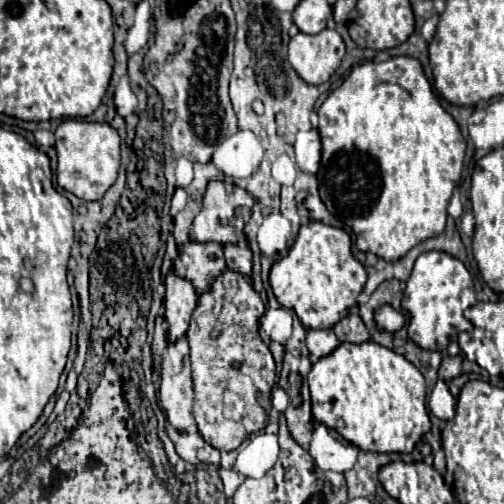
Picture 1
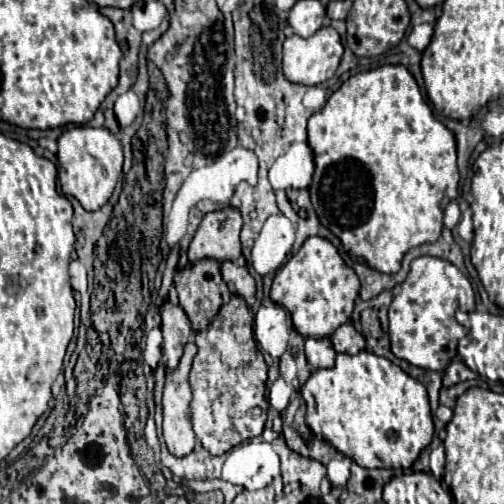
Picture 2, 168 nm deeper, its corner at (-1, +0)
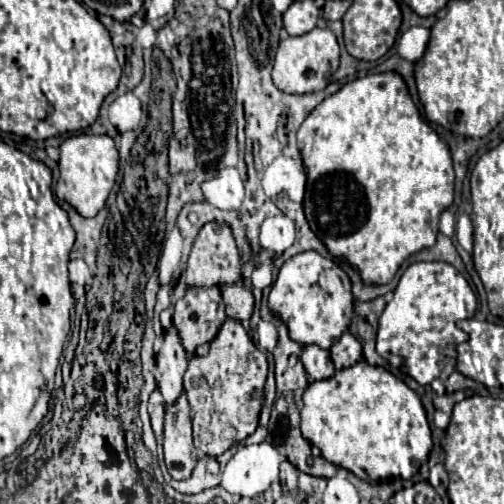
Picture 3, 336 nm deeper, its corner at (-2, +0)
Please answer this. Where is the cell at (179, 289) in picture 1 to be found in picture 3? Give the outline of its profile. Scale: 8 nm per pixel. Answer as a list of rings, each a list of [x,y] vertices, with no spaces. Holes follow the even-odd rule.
[[[172,325],[162,341],[162,349],[156,357],[158,367],[158,389],[164,397],[164,403],[174,403],[182,393],[182,375],[188,365],[188,353],[180,345],[176,327]]]

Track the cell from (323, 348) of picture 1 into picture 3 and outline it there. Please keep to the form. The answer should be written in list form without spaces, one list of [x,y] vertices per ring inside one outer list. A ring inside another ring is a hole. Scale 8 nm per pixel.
[[[306,345],[304,353],[302,353],[302,363],[304,369],[310,377],[310,381],[318,381],[318,379],[328,379],[334,375],[334,365],[330,359],[330,353],[326,349],[320,349],[318,345]]]

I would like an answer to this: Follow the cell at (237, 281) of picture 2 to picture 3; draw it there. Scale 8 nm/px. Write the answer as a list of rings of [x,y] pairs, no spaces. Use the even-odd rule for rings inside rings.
[[[244,283],[236,285],[220,285],[224,303],[226,303],[226,315],[232,319],[248,321],[254,309],[254,295]]]

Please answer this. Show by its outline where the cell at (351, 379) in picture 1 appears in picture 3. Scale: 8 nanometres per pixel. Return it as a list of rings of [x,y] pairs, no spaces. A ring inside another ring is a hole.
[[[364,359],[348,369],[336,371],[330,379],[312,381],[308,385],[308,389],[304,391],[300,429],[302,435],[322,451],[322,457],[326,461],[344,467],[356,477],[372,483],[394,477],[410,479],[428,459],[428,453],[432,449],[432,433],[420,397],[388,369],[368,365]]]

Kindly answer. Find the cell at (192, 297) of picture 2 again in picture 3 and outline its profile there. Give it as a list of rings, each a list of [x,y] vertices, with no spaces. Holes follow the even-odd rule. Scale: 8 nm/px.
[[[216,285],[188,287],[186,295],[176,301],[172,317],[182,345],[188,353],[194,353],[198,345],[208,343],[212,337],[216,337],[224,319],[224,299]]]

